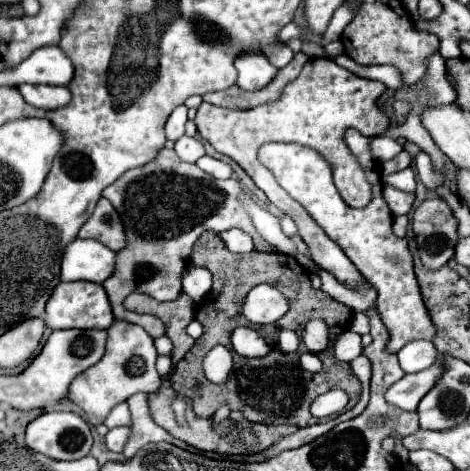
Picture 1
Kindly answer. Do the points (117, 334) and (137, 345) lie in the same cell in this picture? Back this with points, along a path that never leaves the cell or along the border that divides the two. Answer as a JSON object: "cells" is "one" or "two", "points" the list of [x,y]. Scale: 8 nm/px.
{"cells":"one","points":[[130,344]]}

